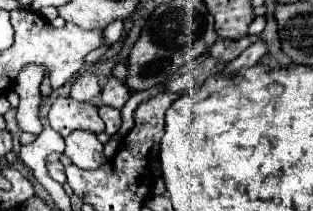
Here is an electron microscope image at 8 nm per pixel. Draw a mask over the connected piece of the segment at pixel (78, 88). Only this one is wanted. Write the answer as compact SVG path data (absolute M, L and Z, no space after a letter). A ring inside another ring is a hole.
M83 73L81 77L77 77L77 81L71 87L71 97L83 103L91 103L95 97L99 97L99 93L101 93L101 85L97 75L93 73Z

